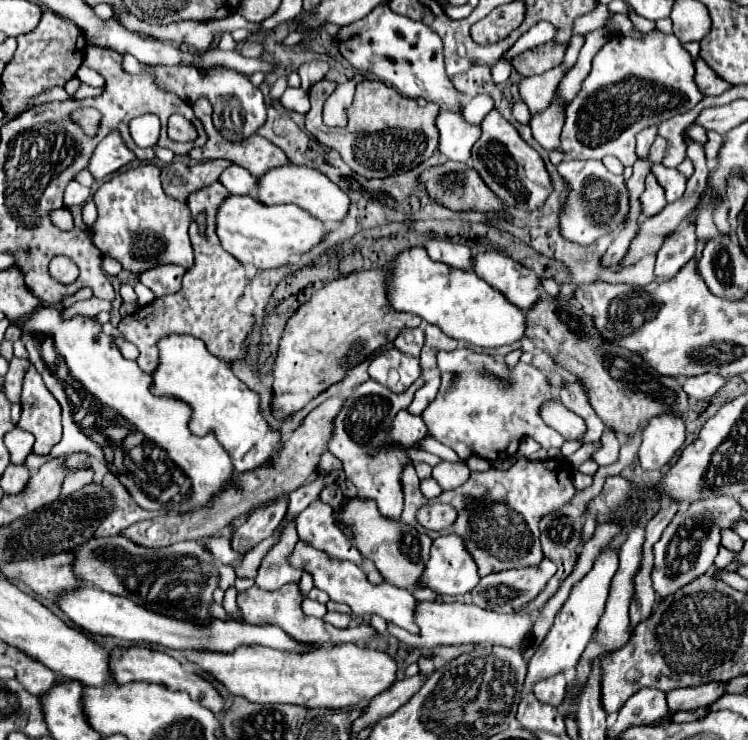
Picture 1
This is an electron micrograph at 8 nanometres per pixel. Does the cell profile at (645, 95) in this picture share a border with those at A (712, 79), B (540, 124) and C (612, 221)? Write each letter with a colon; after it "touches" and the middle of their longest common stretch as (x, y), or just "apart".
A: touches (695, 82)
B: touches (561, 129)
C: touches (583, 159)

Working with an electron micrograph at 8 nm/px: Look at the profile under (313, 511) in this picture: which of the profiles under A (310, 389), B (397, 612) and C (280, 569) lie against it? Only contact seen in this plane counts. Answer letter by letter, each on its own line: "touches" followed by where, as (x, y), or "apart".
A: apart
B: touches (329, 554)
C: touches (296, 530)

